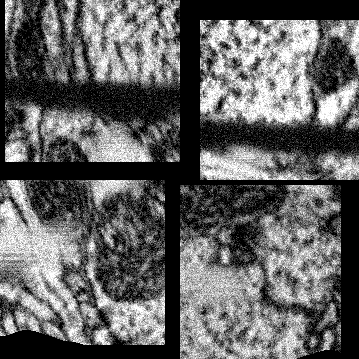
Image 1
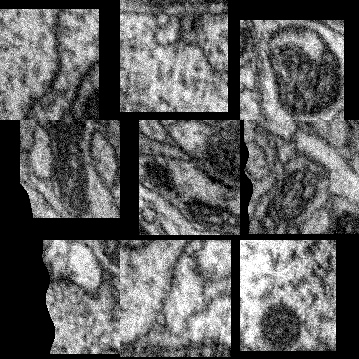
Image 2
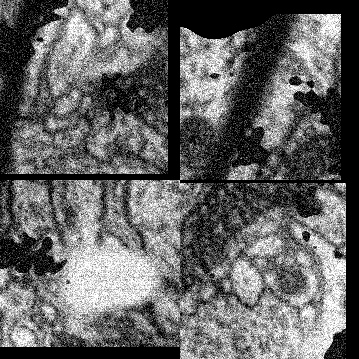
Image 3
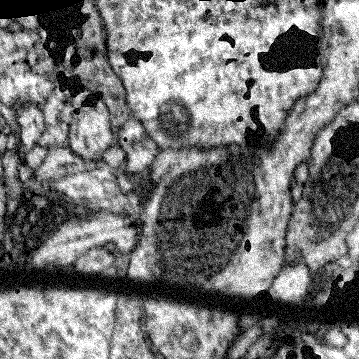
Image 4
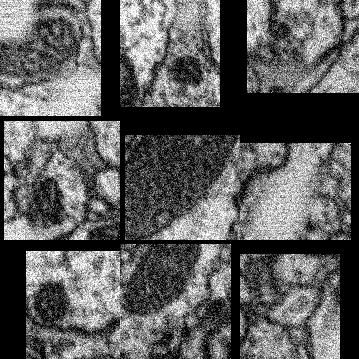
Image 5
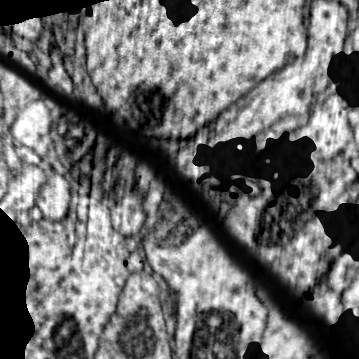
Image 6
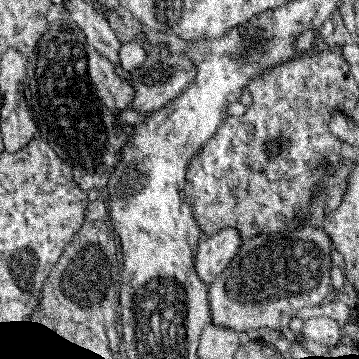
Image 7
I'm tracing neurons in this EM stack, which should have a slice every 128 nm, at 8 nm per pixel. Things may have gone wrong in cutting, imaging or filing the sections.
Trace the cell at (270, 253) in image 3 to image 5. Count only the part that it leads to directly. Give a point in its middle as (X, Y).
(293, 312)

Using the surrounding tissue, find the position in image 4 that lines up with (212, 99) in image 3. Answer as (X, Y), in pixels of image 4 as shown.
(185, 86)

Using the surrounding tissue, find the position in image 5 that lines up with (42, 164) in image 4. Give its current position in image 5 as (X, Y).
(12, 216)

